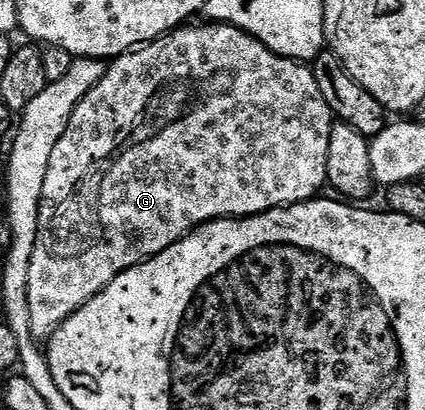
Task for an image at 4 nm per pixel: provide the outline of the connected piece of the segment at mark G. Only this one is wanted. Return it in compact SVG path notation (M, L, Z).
M187 23L179 28L172 29L170 32L165 33L164 36L157 37L154 41L148 41L145 45L139 45L138 48L122 54L121 57L113 58L109 62L104 79L100 79L100 83L96 83L96 87L92 87L92 91L88 91L88 95L84 95L82 102L72 111L68 127L64 131L64 135L60 135L60 143L56 143L56 148L52 151L52 159L48 159L44 191L38 204L38 230L36 231L36 245L32 251L32 267L28 270L27 289L30 334L35 339L41 339L41 337L42 339L48 339L62 322L71 317L80 307L89 303L97 293L104 291L104 287L108 287L108 283L112 283L112 279L116 279L121 273L132 268L133 265L138 265L142 261L148 260L149 257L160 255L160 251L164 251L169 245L174 245L181 237L185 237L186 234L191 233L198 226L205 225L207 221L221 221L227 217L255 217L256 214L266 213L270 209L280 209L288 205L301 205L304 201L315 200L321 194L318 192L324 189L326 185L326 168L328 167L328 143L330 142L332 127L336 124L336 118L328 107L328 103L324 103L324 95L320 95L320 87L316 84L316 75L313 68L301 61L293 61L290 57L276 55L271 49L264 47L264 43L260 43L255 37L240 31L234 25L194 24Z

